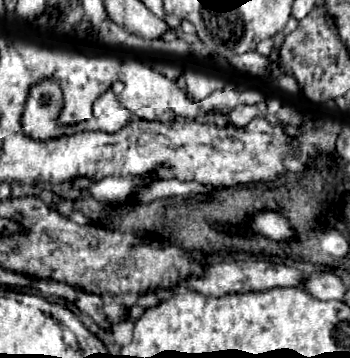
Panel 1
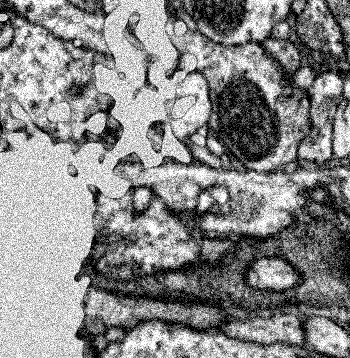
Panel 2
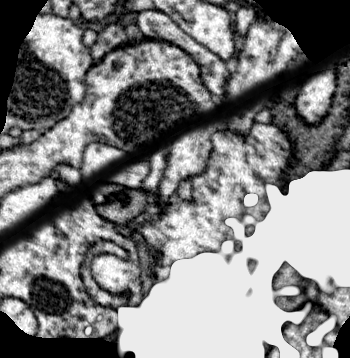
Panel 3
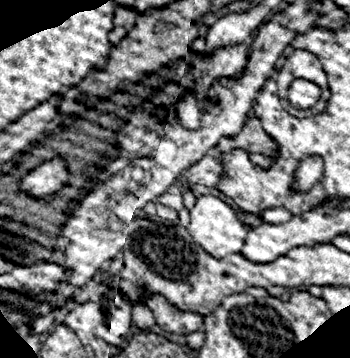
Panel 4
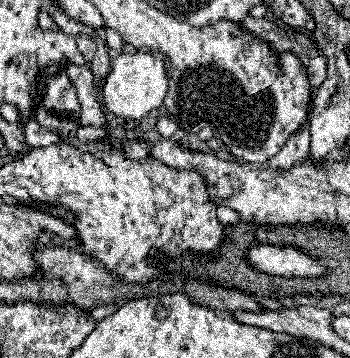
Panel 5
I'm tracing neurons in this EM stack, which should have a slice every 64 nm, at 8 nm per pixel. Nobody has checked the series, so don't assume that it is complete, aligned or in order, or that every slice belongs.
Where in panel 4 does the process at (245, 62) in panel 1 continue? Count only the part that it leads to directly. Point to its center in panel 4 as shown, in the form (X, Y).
(171, 320)

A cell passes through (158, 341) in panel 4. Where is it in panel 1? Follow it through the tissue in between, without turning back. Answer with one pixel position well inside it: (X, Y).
(313, 51)

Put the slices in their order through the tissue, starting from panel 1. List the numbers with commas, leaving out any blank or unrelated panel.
1, 4, 2, 3, 5

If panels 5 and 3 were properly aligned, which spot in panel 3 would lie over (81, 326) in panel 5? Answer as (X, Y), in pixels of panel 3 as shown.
(316, 314)

